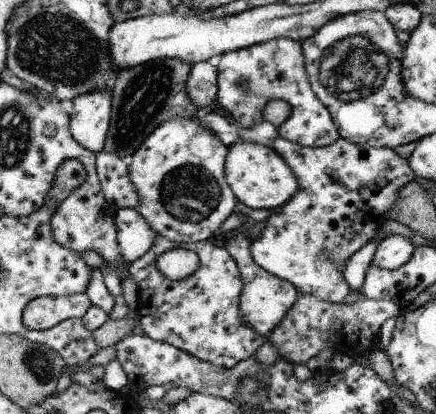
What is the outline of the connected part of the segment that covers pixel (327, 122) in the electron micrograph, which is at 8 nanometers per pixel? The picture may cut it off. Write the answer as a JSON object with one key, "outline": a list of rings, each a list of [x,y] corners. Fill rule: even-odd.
{"outline":[[[275,38],[261,44],[255,44],[248,48],[237,49],[232,52],[222,54],[221,61],[217,67],[219,105],[225,108],[233,121],[241,127],[259,125],[263,121],[263,110],[265,105],[272,99],[283,99],[291,106],[289,117],[278,127],[278,134],[292,142],[297,142],[305,147],[327,147],[333,145],[339,140],[339,130],[332,120],[332,114],[329,113],[328,106],[316,96],[312,89],[311,81],[306,69],[306,58],[304,49],[300,42],[293,38]]]}

